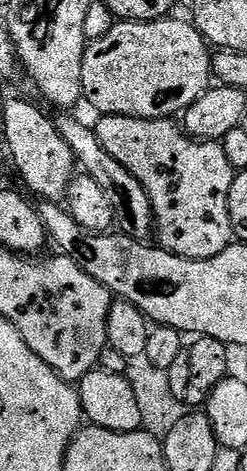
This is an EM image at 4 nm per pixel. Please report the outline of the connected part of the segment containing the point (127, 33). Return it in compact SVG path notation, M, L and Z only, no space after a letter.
M173 18L152 19L150 23L117 21L111 33L86 46L81 93L98 116L173 119L209 90L213 79L210 44L192 22Z

